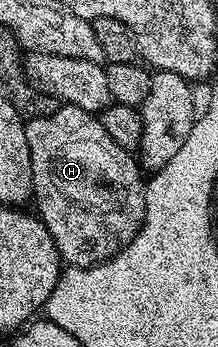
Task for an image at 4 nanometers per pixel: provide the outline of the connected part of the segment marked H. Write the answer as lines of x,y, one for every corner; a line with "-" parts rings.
59,104
52,115
29,118
26,134
28,151
32,155
32,205
44,227
48,227
48,235
52,235
63,262
86,269
109,261
137,235
144,219
146,186
135,154
115,143
95,114
75,105

